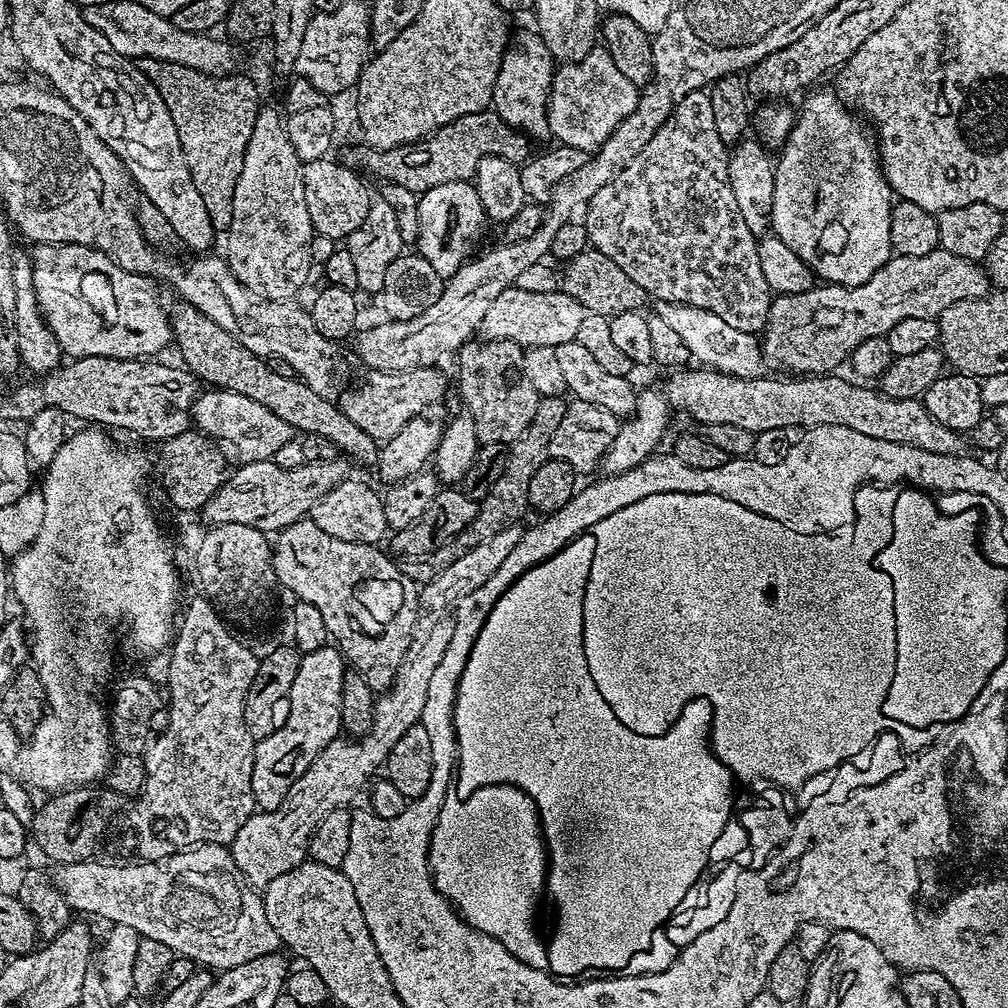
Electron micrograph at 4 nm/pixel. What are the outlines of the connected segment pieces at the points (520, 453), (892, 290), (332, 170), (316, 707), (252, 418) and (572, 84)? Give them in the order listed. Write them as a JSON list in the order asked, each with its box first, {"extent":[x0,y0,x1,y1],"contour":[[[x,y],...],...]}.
[{"extent":[399,397,568,586],"contour":[[[543,397],[538,406],[538,414],[534,414],[534,422],[530,424],[523,435],[519,436],[510,446],[512,452],[508,456],[508,461],[504,464],[504,469],[500,472],[500,477],[488,488],[488,493],[484,496],[484,501],[479,501],[476,509],[474,522],[470,522],[466,531],[459,537],[458,542],[453,542],[439,548],[430,556],[409,556],[399,561],[400,572],[410,578],[418,586],[430,583],[434,577],[450,562],[454,562],[467,549],[474,544],[480,544],[486,538],[494,538],[502,530],[519,525],[524,512],[529,511],[528,495],[530,494],[530,482],[534,479],[537,470],[550,459],[550,438],[554,438],[554,430],[558,430],[558,422],[562,422],[562,417],[566,415],[568,404],[561,397]]]},{"extent":[762,248,990,374],"contour":[[[944,248],[925,256],[893,255],[882,270],[878,270],[866,282],[848,288],[845,284],[814,286],[805,293],[777,295],[768,311],[768,323],[762,329],[762,352],[765,357],[777,360],[784,368],[792,368],[796,374],[832,374],[840,363],[851,357],[852,351],[862,342],[887,337],[888,331],[902,318],[939,317],[946,306],[972,296],[987,296],[990,292],[988,273],[975,260],[958,258]]]},{"extent":[302,158,374,242],"contour":[[[333,158],[310,161],[303,165],[302,182],[306,190],[306,210],[310,210],[310,222],[317,237],[344,242],[357,230],[370,212],[374,196],[368,193],[365,177],[347,163],[339,164]]]},{"extent":[252,646,346,812],"contour":[[[325,646],[301,655],[294,687],[290,690],[290,714],[282,730],[274,730],[266,738],[255,741],[254,778],[252,789],[256,807],[262,812],[273,812],[290,794],[290,786],[306,774],[310,762],[322,754],[324,747],[341,735],[342,682],[346,661],[335,646]]]},{"extent":[191,388,294,465],"contour":[[[225,388],[204,391],[197,395],[192,404],[191,423],[209,440],[220,445],[221,452],[231,463],[233,460],[233,465],[271,460],[274,454],[278,454],[279,448],[294,439],[290,422],[278,418],[274,410],[266,410],[266,406],[254,402],[254,398],[246,398],[246,394],[234,394]]]},{"extent":[548,46,641,154],"contour":[[[597,46],[573,64],[560,64],[552,74],[552,89],[548,95],[548,127],[553,137],[557,136],[559,143],[565,148],[577,148],[585,154],[593,154],[608,141],[610,134],[638,106],[641,89],[630,78],[626,78],[614,66],[614,58],[610,58],[608,49]]]}]

